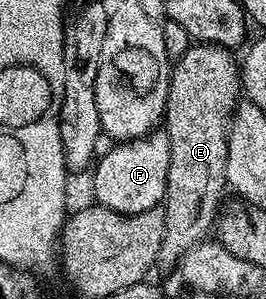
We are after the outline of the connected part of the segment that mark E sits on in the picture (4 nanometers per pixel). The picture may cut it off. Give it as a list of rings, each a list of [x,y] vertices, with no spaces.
[[[203,43],[189,44],[186,55],[182,55],[171,66],[168,79],[168,102],[162,118],[163,132],[170,139],[170,171],[162,208],[164,211],[164,234],[162,247],[158,247],[156,265],[159,268],[175,270],[180,258],[195,245],[200,244],[213,232],[221,212],[220,200],[228,189],[226,175],[226,155],[228,154],[228,125],[232,122],[232,112],[242,97],[240,88],[240,65],[229,50],[220,45]]]

